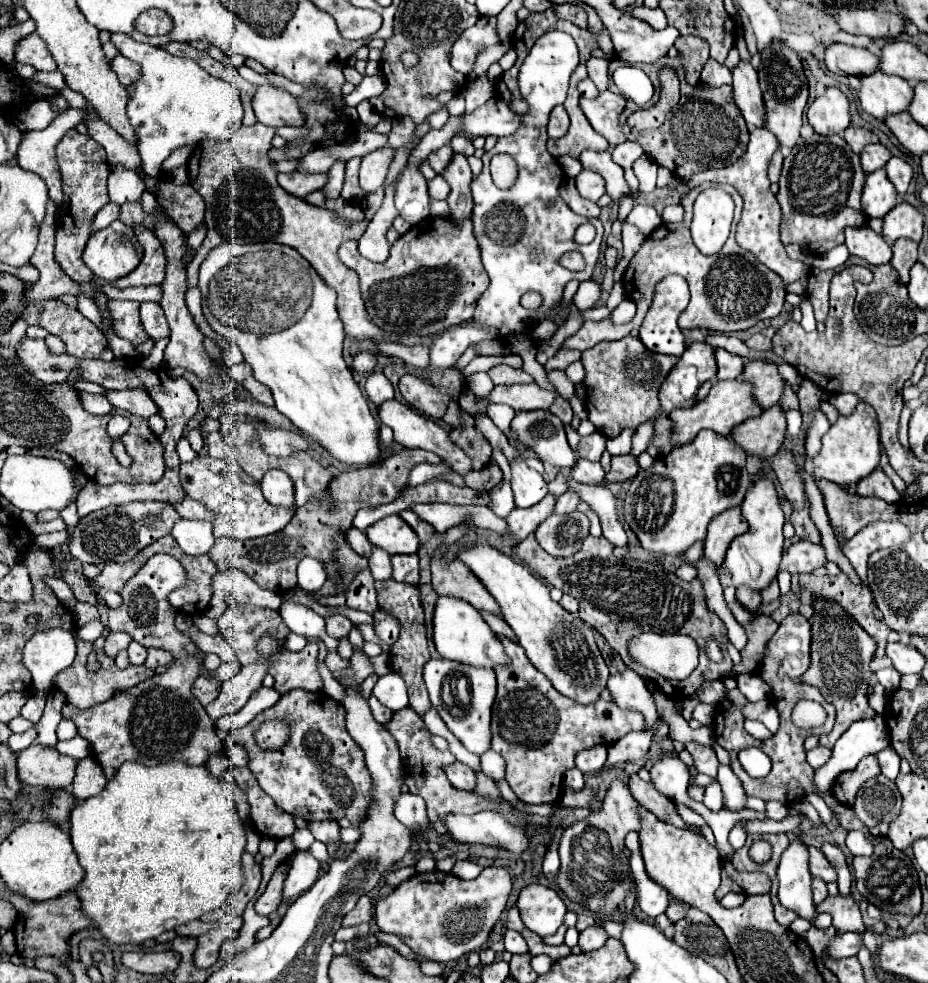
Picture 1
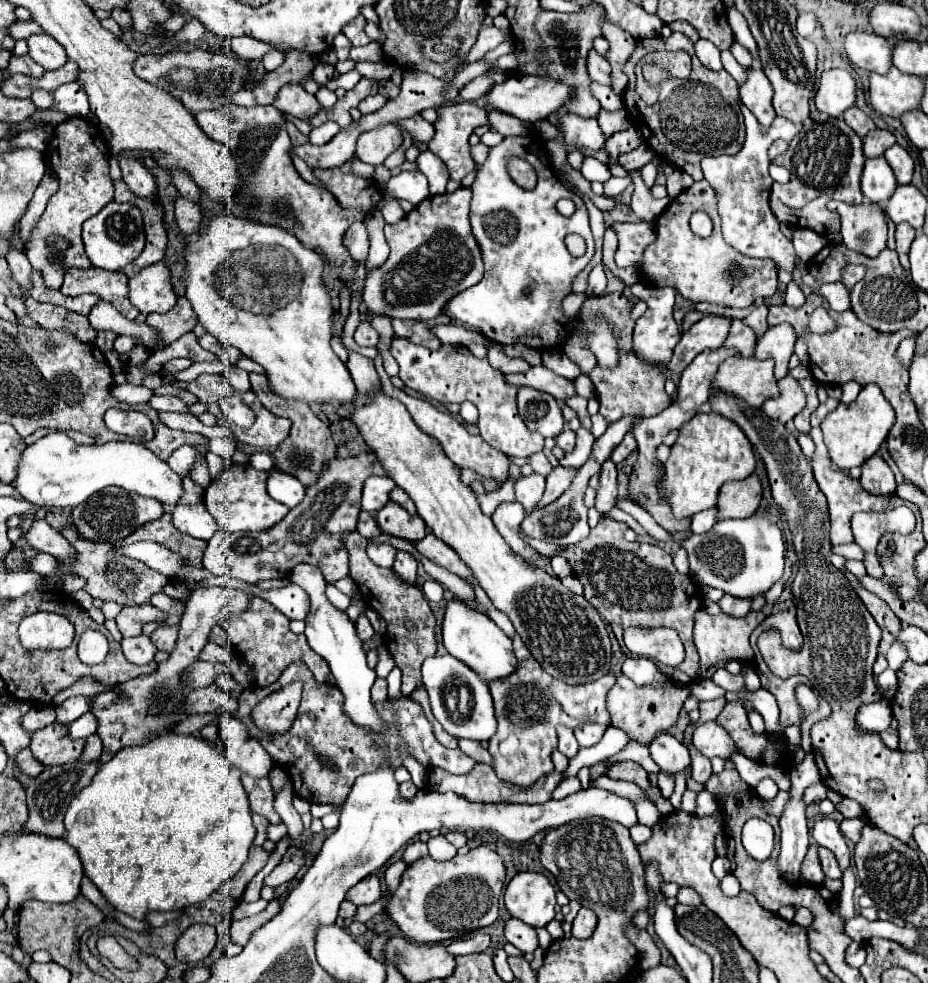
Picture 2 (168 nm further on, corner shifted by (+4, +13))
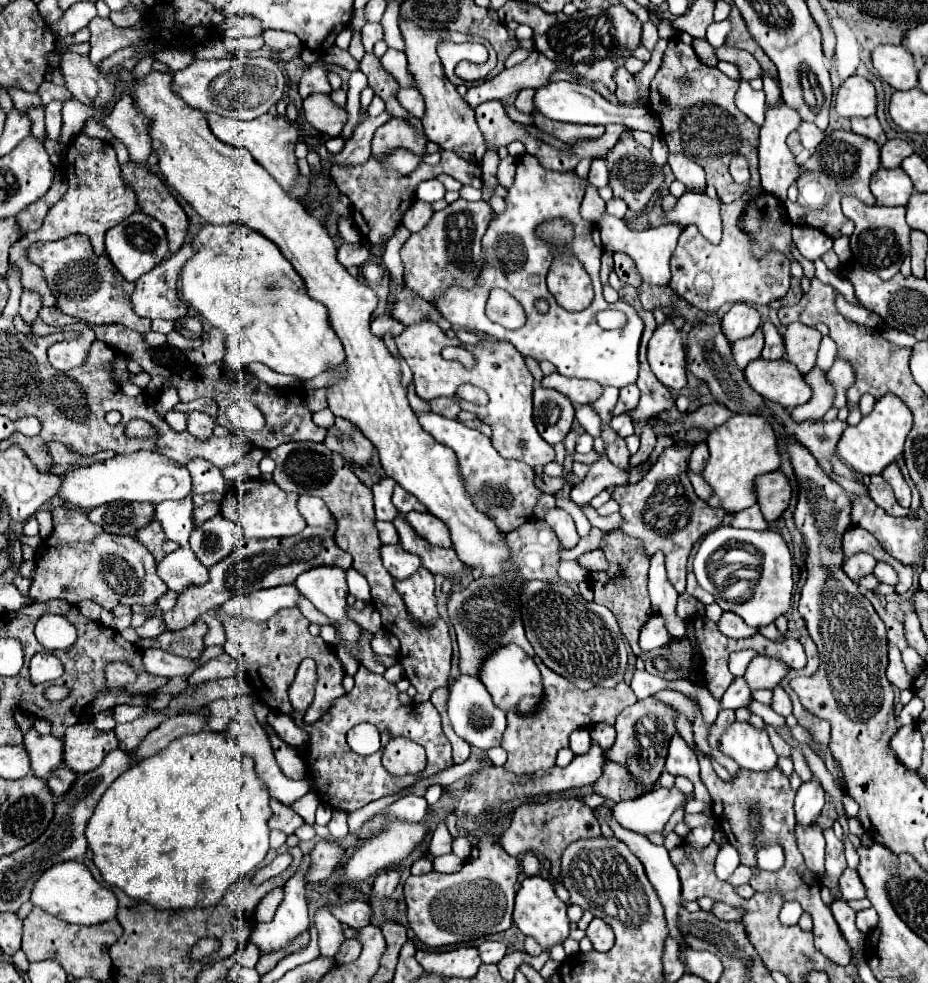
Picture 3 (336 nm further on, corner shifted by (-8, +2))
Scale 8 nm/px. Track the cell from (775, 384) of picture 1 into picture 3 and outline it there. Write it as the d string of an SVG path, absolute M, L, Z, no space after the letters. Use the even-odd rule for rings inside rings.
M800 322L790 324L784 332L784 346L786 346L784 360L792 362L800 374L808 374L814 366L820 340L822 336L816 328L804 326Z

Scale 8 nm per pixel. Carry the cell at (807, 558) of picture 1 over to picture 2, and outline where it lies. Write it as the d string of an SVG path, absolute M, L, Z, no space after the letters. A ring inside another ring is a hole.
M852 543L852 545L842 545L842 547L834 547L834 553L840 553L840 555L844 555L846 559L854 559L854 561L864 561L864 549L862 547L858 547L856 543Z

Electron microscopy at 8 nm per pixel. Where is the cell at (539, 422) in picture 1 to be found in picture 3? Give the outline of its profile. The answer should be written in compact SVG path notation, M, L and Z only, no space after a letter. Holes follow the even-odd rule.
M536 382L534 386L534 424L540 436L548 444L554 446L566 438L566 434L572 430L572 422L574 422L572 402L564 394L542 388Z

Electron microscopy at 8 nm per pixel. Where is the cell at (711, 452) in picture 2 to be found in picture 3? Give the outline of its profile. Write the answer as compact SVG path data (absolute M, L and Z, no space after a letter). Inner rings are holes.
M736 414L722 426L714 428L706 438L710 458L702 470L704 480L712 488L712 496L706 500L710 508L720 508L726 514L740 512L756 502L752 494L752 478L778 470L780 456L776 452L776 434L768 422L760 416Z

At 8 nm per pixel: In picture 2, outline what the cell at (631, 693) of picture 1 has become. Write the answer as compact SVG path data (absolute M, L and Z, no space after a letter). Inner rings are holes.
M622 675L610 689L606 701L610 713L610 725L622 729L630 737L630 741L636 741L640 745L650 745L658 733L670 729L676 723L678 711L682 709L688 697L690 697L688 685L674 685L672 681L666 681L666 685L662 683L656 687L638 687L634 681Z

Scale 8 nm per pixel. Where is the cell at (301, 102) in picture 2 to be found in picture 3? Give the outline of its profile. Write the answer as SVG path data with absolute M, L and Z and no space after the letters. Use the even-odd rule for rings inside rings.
M312 94L302 102L304 116L308 124L312 124L318 132L324 132L328 136L340 136L344 124L346 124L346 110L338 108L328 94Z

